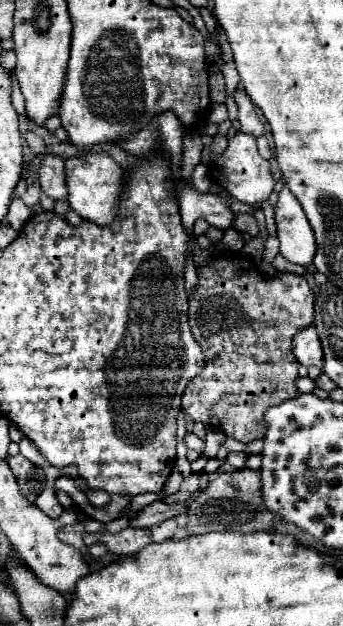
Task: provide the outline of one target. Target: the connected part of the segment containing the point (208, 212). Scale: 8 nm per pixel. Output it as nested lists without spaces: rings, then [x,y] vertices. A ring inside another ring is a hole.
[[[178,183],[178,197],[180,197],[180,215],[182,223],[188,231],[192,231],[192,225],[198,217],[204,217],[210,225],[218,229],[230,229],[234,223],[234,211],[230,209],[228,201],[224,201],[220,195],[214,193],[200,193],[192,187],[184,187]]]

